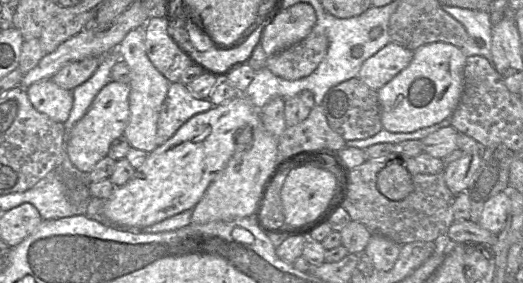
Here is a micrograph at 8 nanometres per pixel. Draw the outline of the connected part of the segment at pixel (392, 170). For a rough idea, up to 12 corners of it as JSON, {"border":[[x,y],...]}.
{"border":[[400,165],[379,172],[376,187],[392,201],[414,189],[412,175]]}

